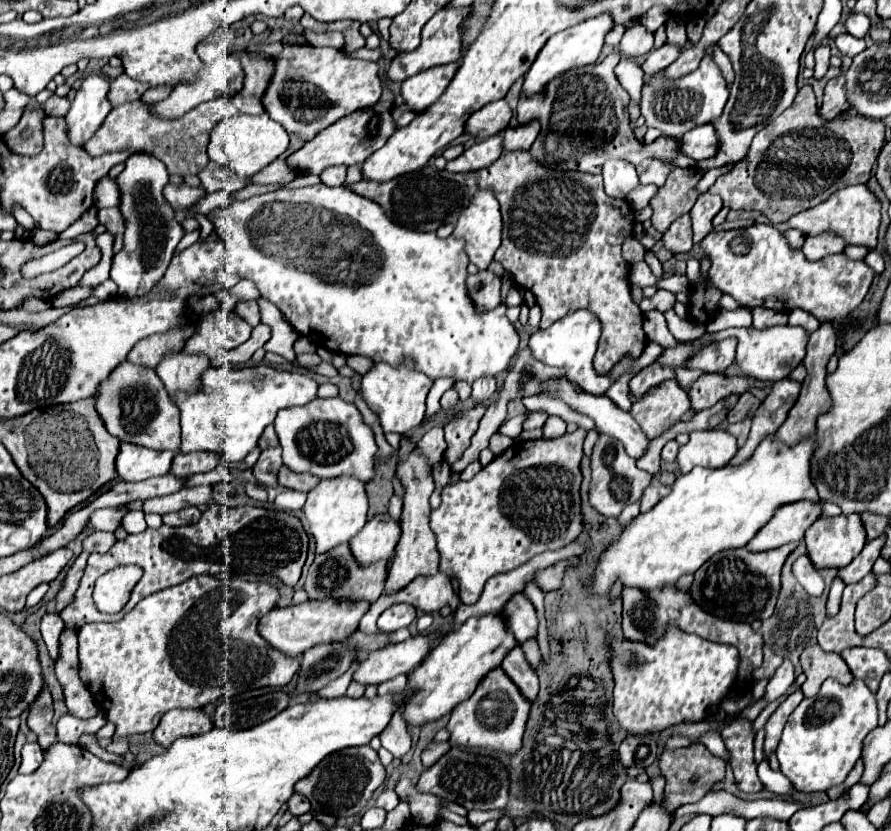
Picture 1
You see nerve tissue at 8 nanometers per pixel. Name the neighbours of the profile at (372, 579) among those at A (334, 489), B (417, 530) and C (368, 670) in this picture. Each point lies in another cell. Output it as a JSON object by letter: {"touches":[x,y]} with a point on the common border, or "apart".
{"A":{"touches":[332,548]},"B":{"touches":[384,582]},"C":"apart"}

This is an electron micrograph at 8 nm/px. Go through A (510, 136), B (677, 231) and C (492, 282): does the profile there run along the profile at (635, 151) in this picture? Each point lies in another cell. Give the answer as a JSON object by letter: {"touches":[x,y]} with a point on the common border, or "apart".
{"A":{"touches":[539,131]},"B":"apart","C":"apart"}

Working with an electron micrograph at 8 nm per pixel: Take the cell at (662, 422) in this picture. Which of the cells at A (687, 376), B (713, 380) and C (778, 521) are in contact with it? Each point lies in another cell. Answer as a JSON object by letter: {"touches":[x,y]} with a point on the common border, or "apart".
{"A":{"touches":[680,385]},"B":{"touches":[688,400]},"C":"apart"}

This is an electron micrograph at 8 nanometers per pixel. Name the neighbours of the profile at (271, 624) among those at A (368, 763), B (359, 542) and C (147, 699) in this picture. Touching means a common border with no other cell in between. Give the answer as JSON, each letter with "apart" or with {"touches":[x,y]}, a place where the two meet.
{"A":"apart","B":"apart","C":{"touches":[271,643]}}

